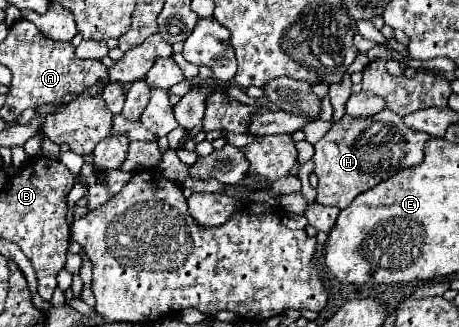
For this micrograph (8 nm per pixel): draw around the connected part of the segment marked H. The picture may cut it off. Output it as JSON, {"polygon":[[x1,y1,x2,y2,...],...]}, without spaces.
{"polygon":[[383,110,375,116,367,116,367,118,353,118,353,116,343,116,339,122,335,122,331,126,331,130,315,144,315,174,319,178,317,184,317,202,323,206,337,206,337,208,347,208,355,196,359,196,361,192,377,186,379,182,391,178,393,174,405,170,405,168,413,168,423,160,423,148,425,142,429,140,429,136,425,132,415,132,413,128,407,128,407,124,403,124,403,118,397,116,391,110]]}

